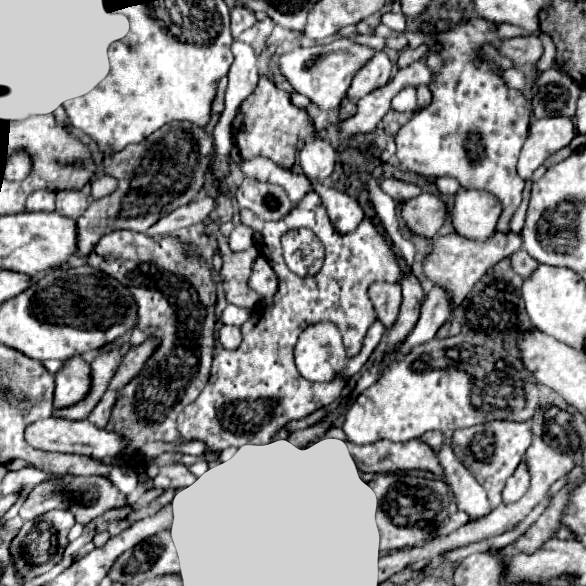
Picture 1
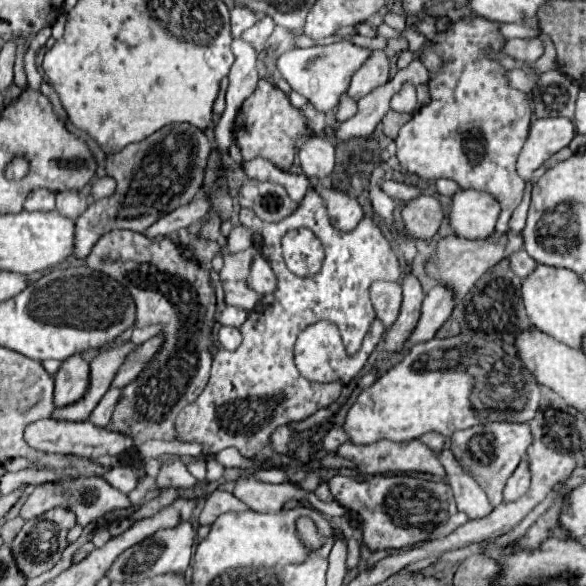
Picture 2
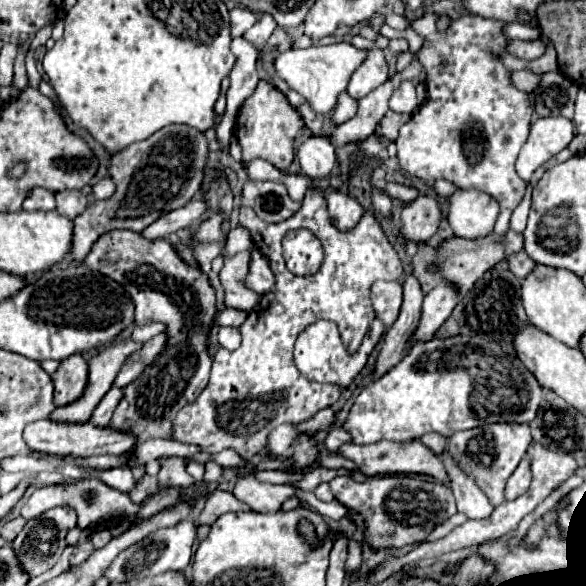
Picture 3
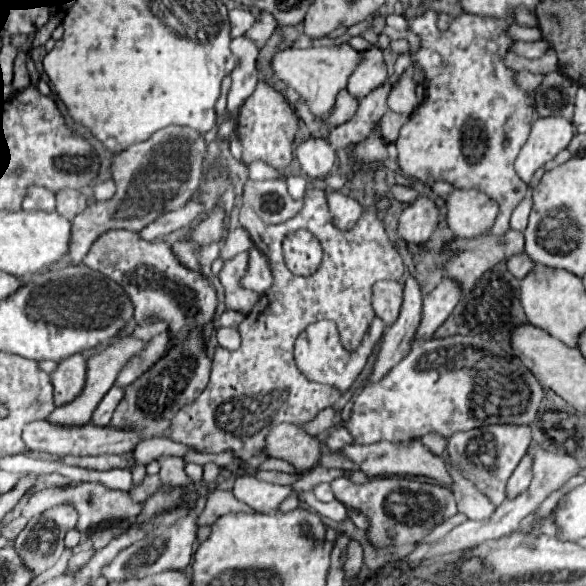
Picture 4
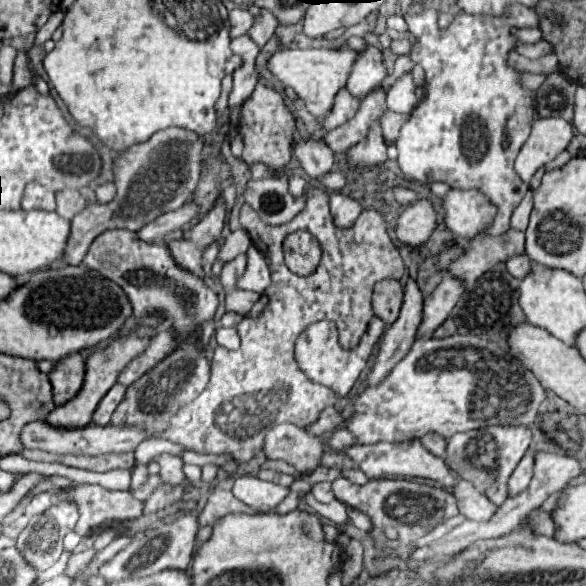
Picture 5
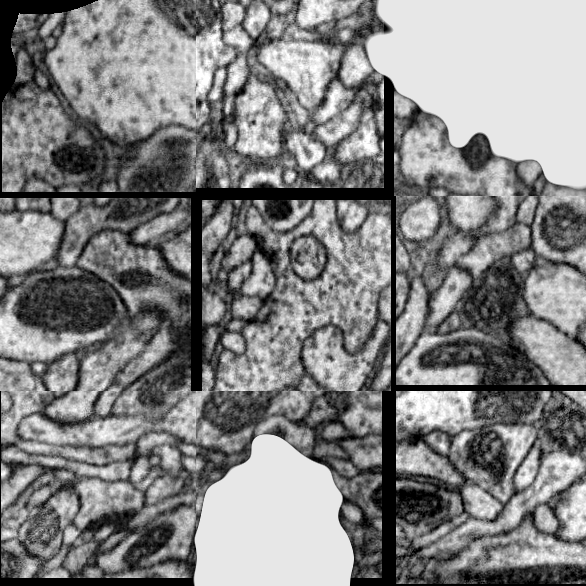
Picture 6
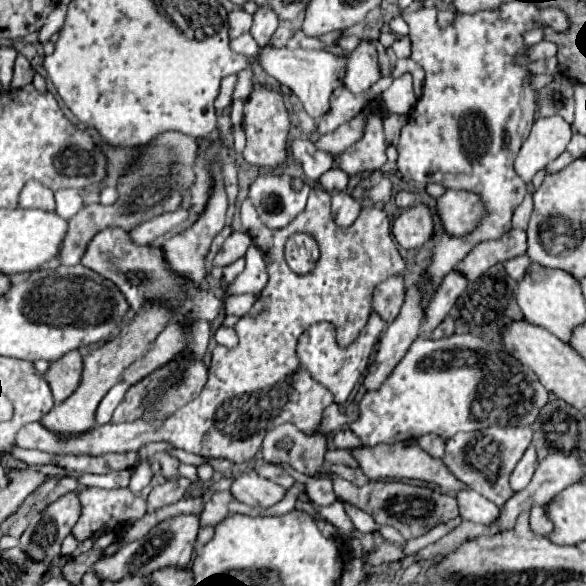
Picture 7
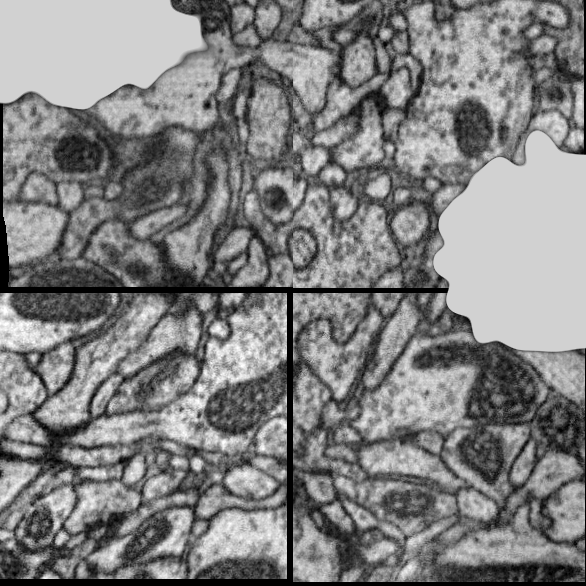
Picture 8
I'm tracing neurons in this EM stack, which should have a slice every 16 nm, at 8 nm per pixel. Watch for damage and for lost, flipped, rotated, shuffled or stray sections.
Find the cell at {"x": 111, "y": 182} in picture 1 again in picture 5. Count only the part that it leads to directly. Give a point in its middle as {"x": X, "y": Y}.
{"x": 105, "y": 193}

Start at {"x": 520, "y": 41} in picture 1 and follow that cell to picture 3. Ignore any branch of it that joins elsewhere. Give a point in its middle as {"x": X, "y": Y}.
{"x": 528, "y": 50}

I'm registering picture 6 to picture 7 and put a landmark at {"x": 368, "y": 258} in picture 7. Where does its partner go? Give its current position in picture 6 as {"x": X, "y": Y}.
{"x": 374, "y": 263}

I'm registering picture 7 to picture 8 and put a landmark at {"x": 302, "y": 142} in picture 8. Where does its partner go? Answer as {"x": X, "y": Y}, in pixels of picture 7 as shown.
{"x": 304, "y": 148}

